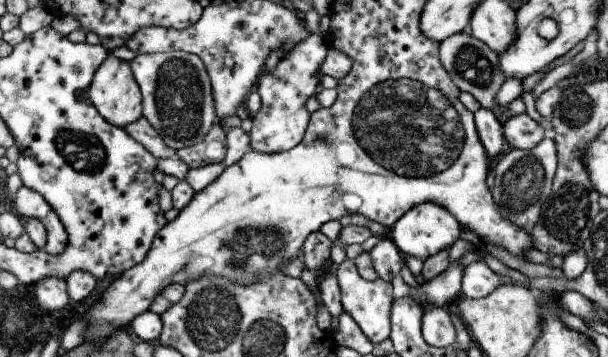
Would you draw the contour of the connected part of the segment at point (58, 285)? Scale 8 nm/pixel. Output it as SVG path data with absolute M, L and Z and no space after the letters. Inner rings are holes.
M47 277L31 286L31 292L38 306L45 310L63 310L67 308L72 298L69 296L66 279Z

